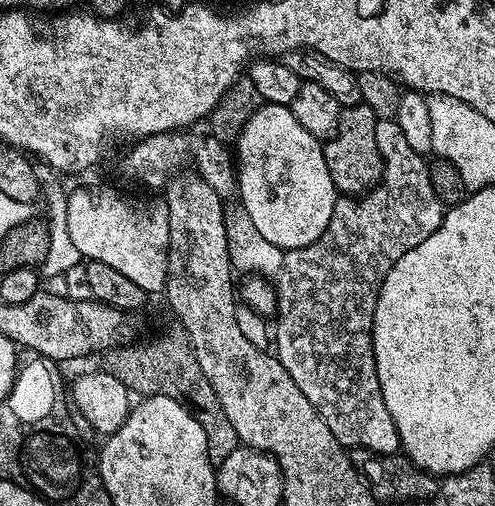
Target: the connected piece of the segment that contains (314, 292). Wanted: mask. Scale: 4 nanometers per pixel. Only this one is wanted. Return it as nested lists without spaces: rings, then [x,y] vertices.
[[[378,119],[377,141],[379,154],[385,163],[380,184],[360,198],[338,198],[331,222],[327,222],[327,230],[323,230],[320,238],[311,246],[291,248],[285,252],[283,266],[275,277],[275,355],[283,370],[291,374],[295,386],[303,390],[307,402],[319,410],[319,418],[327,422],[327,430],[335,434],[346,450],[362,448],[392,456],[401,448],[401,439],[379,386],[373,353],[373,315],[391,266],[395,266],[407,250],[415,250],[419,242],[431,238],[431,234],[439,230],[446,209],[432,190],[426,157],[411,150],[396,119]]]

